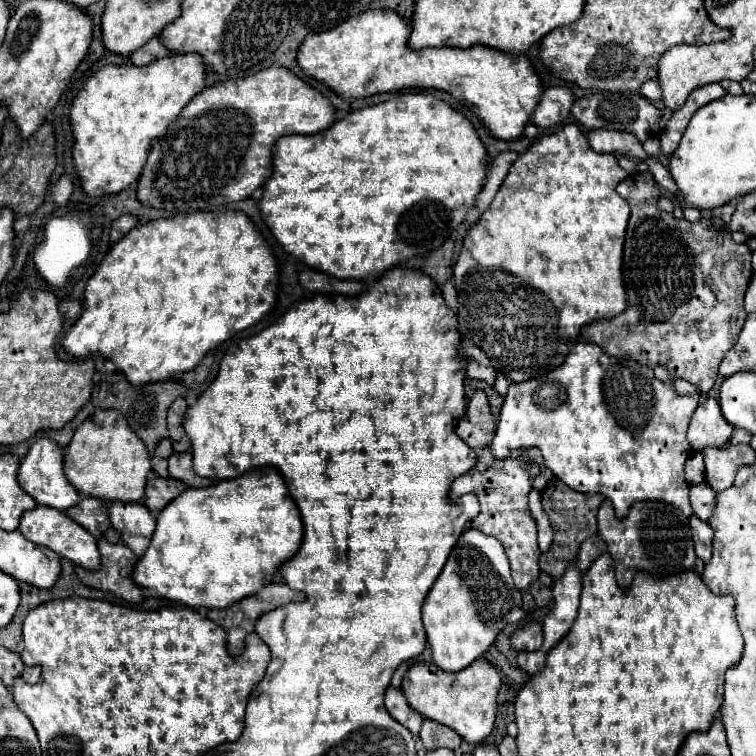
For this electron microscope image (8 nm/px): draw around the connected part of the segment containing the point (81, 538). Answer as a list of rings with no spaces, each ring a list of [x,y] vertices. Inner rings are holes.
[[[46,505],[34,507],[34,509],[30,509],[22,515],[18,529],[32,543],[44,545],[44,547],[56,551],[60,557],[70,559],[72,563],[76,563],[80,567],[98,569],[98,565],[100,565],[100,553],[98,553],[98,547],[96,547],[96,539],[86,529],[82,529],[78,523],[70,521],[70,517],[66,517],[66,513],[62,513],[58,509],[50,509]]]

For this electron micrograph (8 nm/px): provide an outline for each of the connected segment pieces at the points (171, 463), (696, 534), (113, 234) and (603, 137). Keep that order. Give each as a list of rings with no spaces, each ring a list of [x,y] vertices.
[[[172,453],[168,457],[168,473],[170,473],[170,477],[182,481],[188,487],[208,487],[214,483],[212,479],[206,479],[206,477],[200,477],[194,473],[190,453]]]
[[[690,517],[690,529],[692,529],[692,539],[694,539],[694,549],[696,549],[696,555],[708,563],[710,557],[712,557],[712,529],[706,521],[698,519],[698,517]]]
[[[122,215],[122,217],[118,217],[114,223],[112,223],[112,229],[110,229],[110,239],[112,239],[112,243],[114,241],[118,241],[118,239],[122,239],[132,227],[136,227],[138,225],[138,219],[134,217],[134,215]]]
[[[594,129],[588,133],[588,143],[596,153],[610,153],[616,157],[630,157],[630,159],[646,157],[642,143],[634,137],[634,133]]]

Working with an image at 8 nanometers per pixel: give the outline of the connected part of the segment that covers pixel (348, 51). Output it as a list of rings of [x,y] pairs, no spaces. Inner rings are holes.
[[[370,9],[366,13],[360,13],[358,17],[352,17],[350,21],[344,21],[342,25],[326,33],[308,35],[298,49],[298,65],[302,67],[306,75],[326,83],[344,99],[366,98],[376,93],[400,91],[406,87],[440,89],[440,91],[452,93],[462,103],[470,103],[468,107],[482,119],[482,123],[498,139],[510,141],[522,135],[522,129],[526,127],[526,123],[530,123],[532,113],[544,91],[542,77],[536,73],[532,61],[526,55],[512,55],[512,53],[504,53],[486,45],[472,45],[468,49],[460,49],[460,47],[412,49],[408,45],[410,31],[412,31],[410,23],[406,23],[396,11]]]

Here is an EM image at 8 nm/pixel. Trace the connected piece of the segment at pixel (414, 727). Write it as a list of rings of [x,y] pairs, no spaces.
[[[388,687],[388,691],[386,691],[386,709],[398,723],[402,723],[414,737],[418,737],[418,731],[420,731],[420,725],[422,725],[424,719],[422,719],[422,715],[418,715],[406,703],[406,697],[402,695],[400,689]]]

